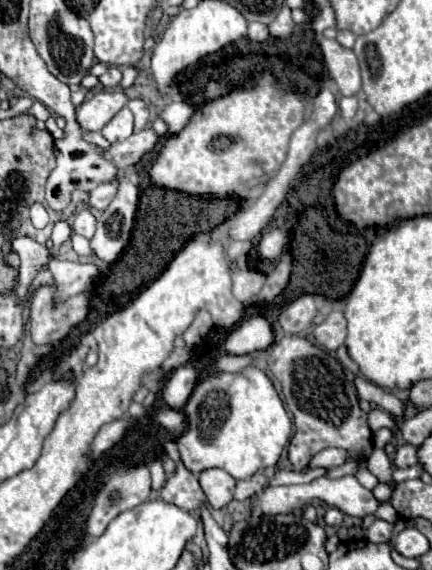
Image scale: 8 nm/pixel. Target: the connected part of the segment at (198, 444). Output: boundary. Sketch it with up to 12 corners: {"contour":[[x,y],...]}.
{"contour":[[256,365],[200,381],[178,451],[192,473],[274,467],[292,421]]}

